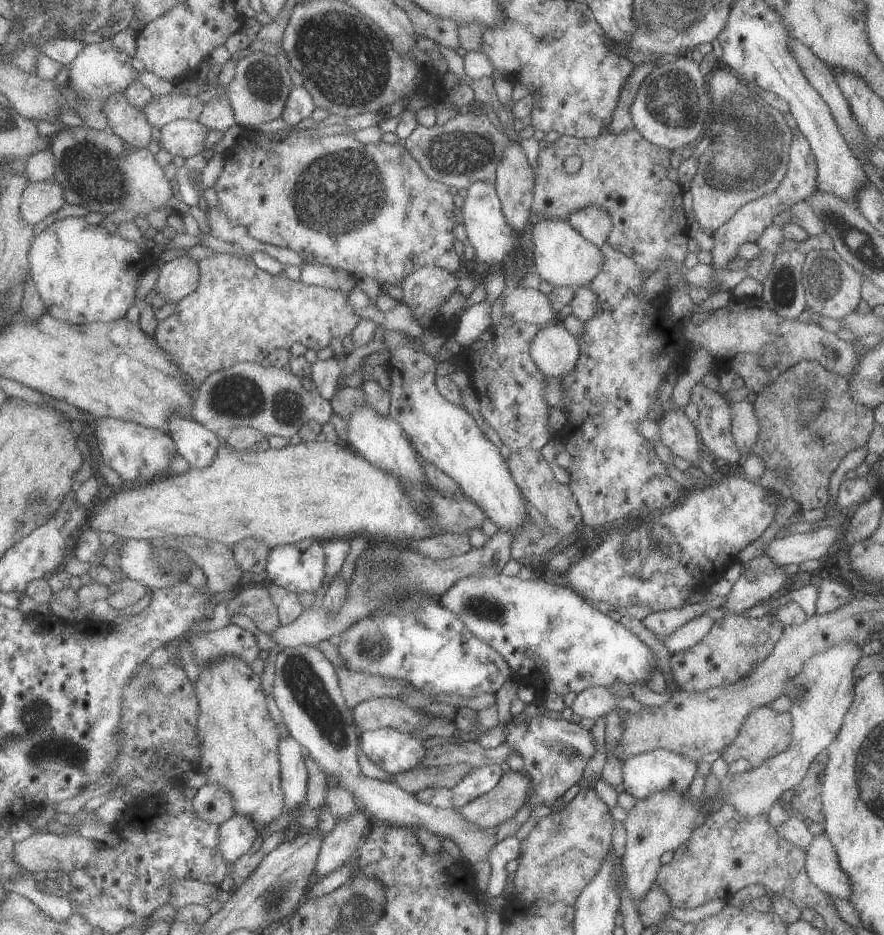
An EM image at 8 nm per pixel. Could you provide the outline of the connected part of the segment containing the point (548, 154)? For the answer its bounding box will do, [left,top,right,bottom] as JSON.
[530,128,688,296]

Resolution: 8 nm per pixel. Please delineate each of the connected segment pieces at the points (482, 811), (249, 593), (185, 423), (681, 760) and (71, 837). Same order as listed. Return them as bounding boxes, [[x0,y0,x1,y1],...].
[[457,771,530,830],[225,582,280,634],[167,412,221,470],[622,748,697,799],[11,832,101,874]]

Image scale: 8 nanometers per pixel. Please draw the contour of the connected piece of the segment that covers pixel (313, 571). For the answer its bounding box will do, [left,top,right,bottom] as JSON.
[267,542,325,593]

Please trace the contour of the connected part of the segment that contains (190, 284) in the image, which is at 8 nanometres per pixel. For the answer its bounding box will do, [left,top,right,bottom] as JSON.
[155,256,199,303]

